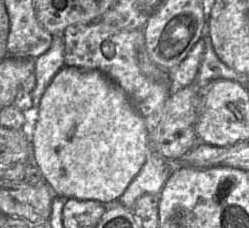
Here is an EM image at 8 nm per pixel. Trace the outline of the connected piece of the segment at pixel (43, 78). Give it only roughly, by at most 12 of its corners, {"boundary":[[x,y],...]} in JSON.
{"boundary":[[63,36],[54,50],[35,60],[36,86],[36,111],[54,76],[65,66]]}

